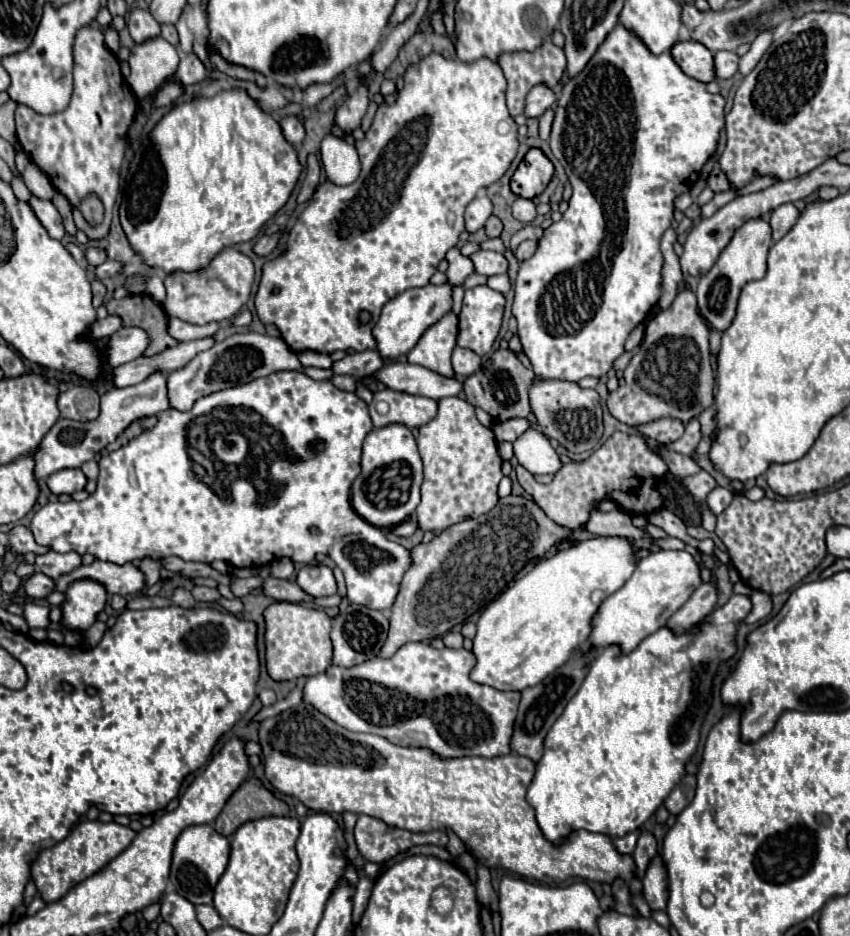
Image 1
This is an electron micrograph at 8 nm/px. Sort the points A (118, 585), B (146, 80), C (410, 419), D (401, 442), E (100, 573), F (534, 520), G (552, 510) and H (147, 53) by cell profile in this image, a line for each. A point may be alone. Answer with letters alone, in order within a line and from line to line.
A E
B H
C
D
F
G

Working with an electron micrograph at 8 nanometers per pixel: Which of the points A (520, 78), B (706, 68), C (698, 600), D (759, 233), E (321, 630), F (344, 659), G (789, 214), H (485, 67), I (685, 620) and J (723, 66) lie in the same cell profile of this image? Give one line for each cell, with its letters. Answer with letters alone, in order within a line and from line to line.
A
B
C I
D
E
F
G
H
J

